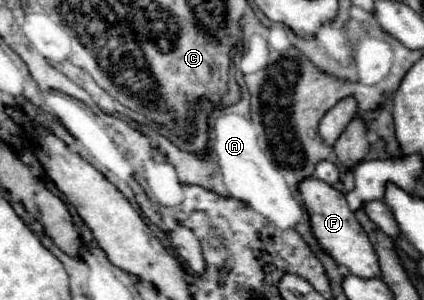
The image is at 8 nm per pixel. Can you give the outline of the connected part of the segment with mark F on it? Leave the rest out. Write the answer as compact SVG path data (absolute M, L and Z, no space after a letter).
M306 178L300 182L300 196L302 196L304 206L308 210L310 228L312 228L316 242L320 244L320 250L330 254L338 266L348 268L352 274L356 274L360 278L380 276L378 256L376 256L366 232L356 222L354 212L348 208L344 194L334 190L330 184L326 184L318 178Z

